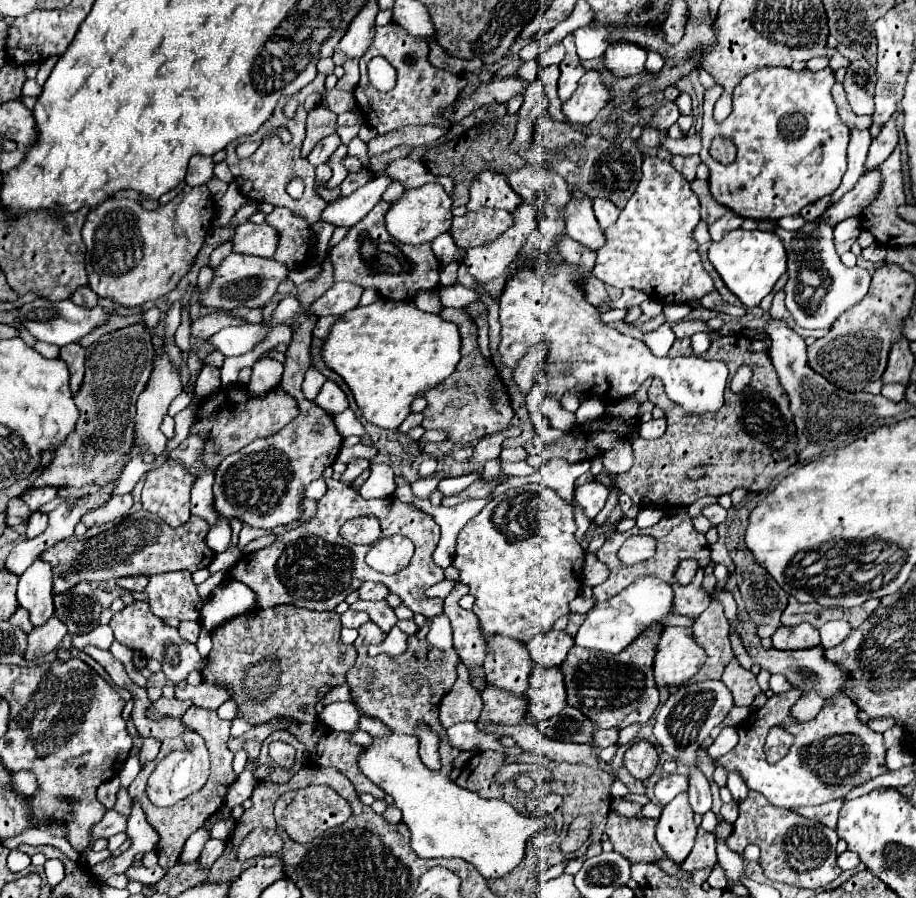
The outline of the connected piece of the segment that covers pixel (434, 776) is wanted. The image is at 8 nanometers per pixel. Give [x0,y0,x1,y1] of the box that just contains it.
[359,733,547,879]

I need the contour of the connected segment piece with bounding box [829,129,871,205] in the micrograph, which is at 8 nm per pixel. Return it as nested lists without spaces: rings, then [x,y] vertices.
[[[869,129],[867,131],[851,131],[851,141],[849,141],[849,151],[847,151],[847,173],[843,175],[843,181],[839,185],[839,189],[835,189],[835,193],[831,193],[831,205],[835,205],[835,201],[839,201],[851,187],[855,187],[857,179],[865,173],[863,165],[867,161],[867,149],[871,145],[871,135]]]

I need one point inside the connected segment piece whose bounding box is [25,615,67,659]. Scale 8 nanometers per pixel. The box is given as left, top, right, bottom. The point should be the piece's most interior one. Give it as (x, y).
(41, 641)

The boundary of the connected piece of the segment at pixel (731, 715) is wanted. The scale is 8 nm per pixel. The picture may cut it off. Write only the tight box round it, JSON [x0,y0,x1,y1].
[710,705,750,739]

